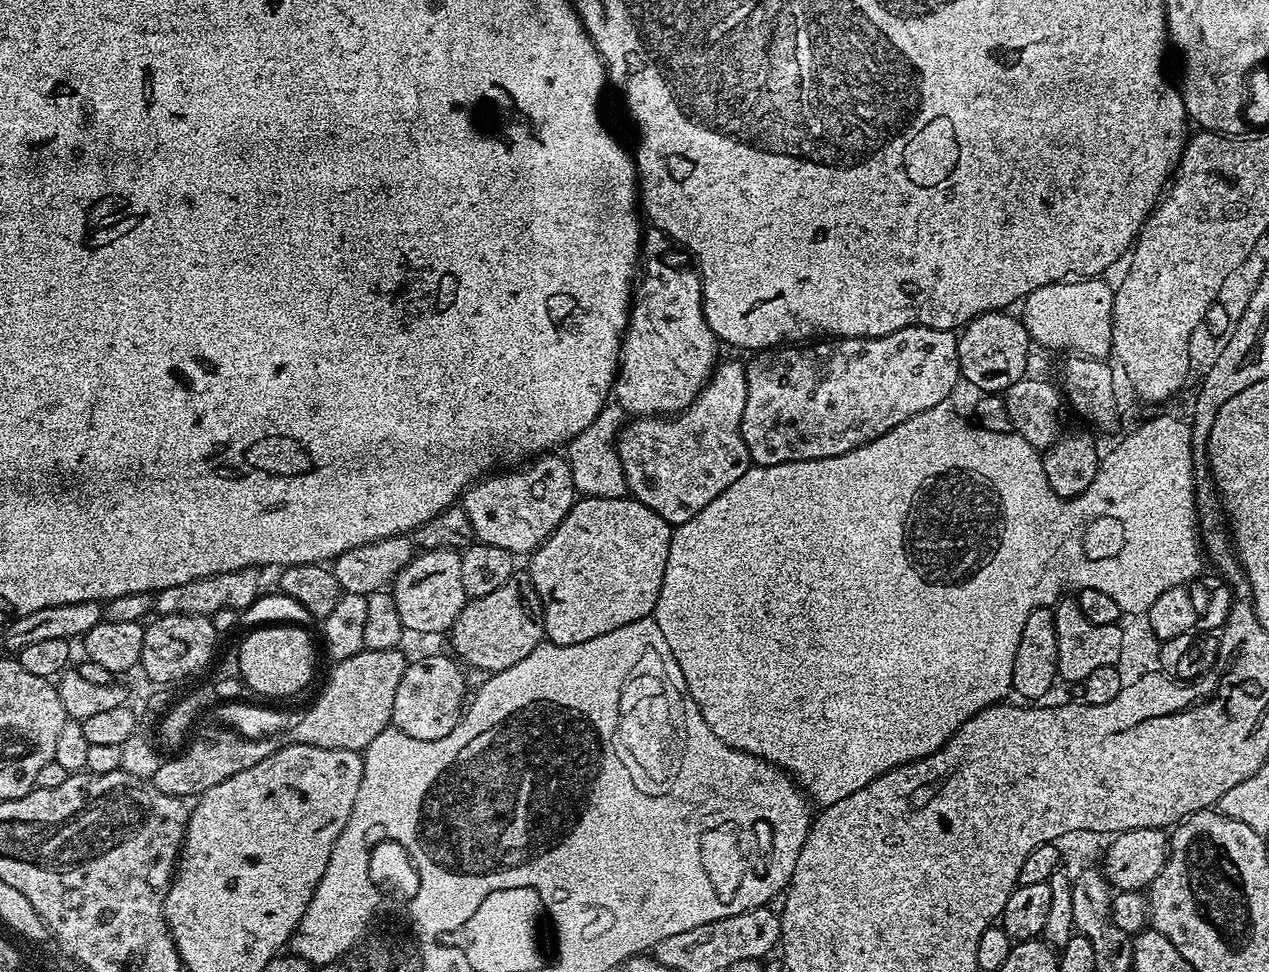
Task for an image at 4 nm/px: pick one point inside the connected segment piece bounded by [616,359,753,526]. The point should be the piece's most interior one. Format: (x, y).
(677, 465)

